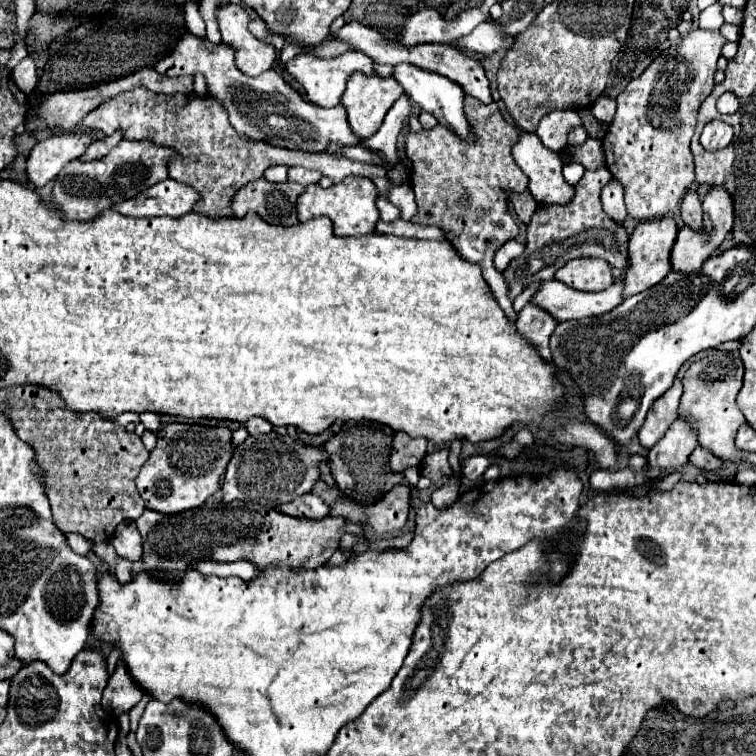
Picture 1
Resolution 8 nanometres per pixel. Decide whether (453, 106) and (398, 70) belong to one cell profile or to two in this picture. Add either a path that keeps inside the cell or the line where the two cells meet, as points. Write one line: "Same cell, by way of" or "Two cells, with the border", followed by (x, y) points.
Same cell, by way of (443, 95), (419, 88)

